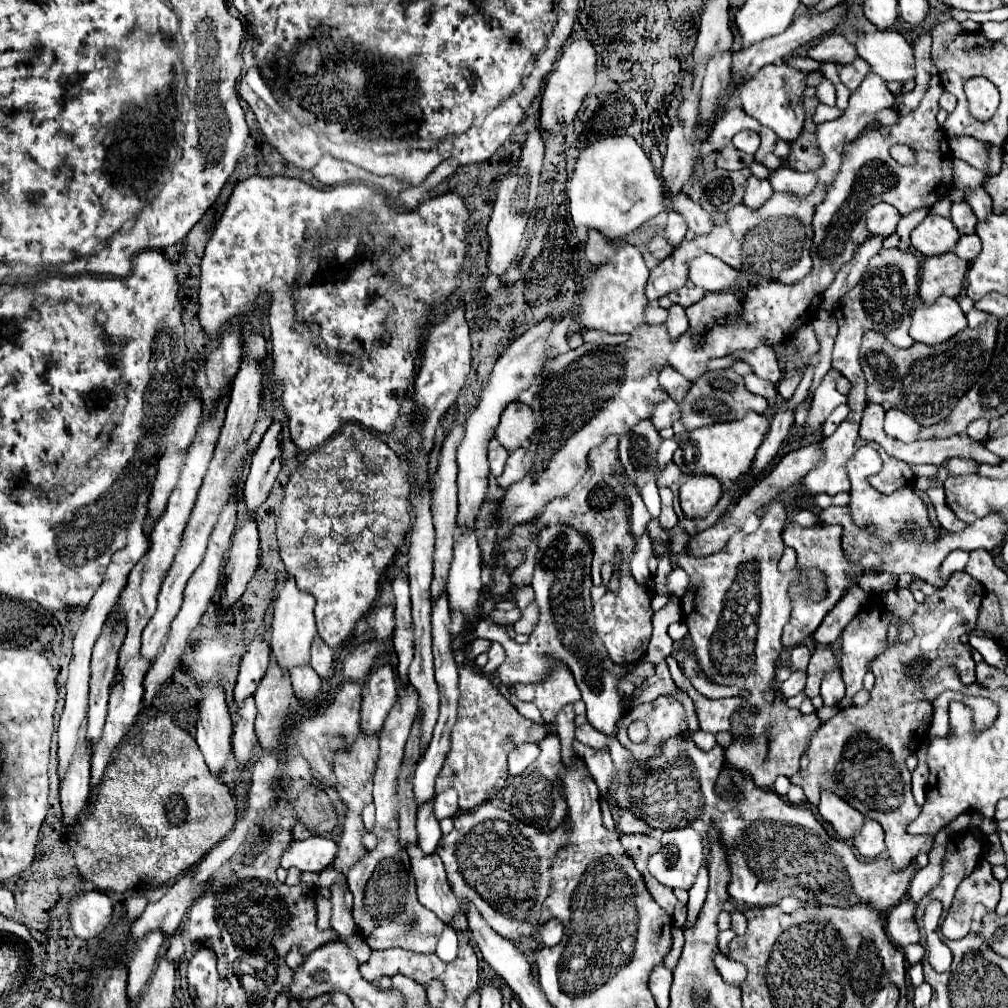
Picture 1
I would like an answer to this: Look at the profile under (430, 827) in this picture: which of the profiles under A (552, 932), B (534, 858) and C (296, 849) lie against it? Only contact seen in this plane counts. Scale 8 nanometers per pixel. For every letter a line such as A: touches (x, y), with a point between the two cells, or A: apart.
A: apart
B: touches (438, 842)
C: apart

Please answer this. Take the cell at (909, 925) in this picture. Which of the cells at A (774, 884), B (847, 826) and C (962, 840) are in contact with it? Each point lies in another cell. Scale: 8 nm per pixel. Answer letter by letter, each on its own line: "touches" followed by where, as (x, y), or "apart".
A: touches (895, 905)
B: apart
C: touches (915, 911)

